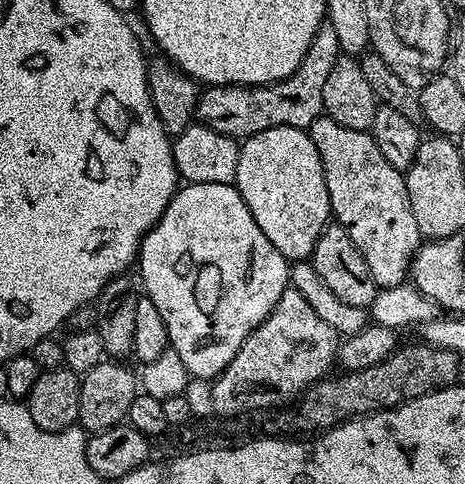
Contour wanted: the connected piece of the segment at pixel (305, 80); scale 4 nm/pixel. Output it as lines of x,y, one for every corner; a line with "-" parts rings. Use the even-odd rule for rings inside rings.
326,22
315,34
303,62
286,80
264,86
226,84
210,87
200,93
195,109
196,119
224,136
234,138
254,136
279,126
308,129
309,124
322,115
323,82
327,82
327,74
331,74
331,66
335,66
340,55
339,38
335,38
332,24

